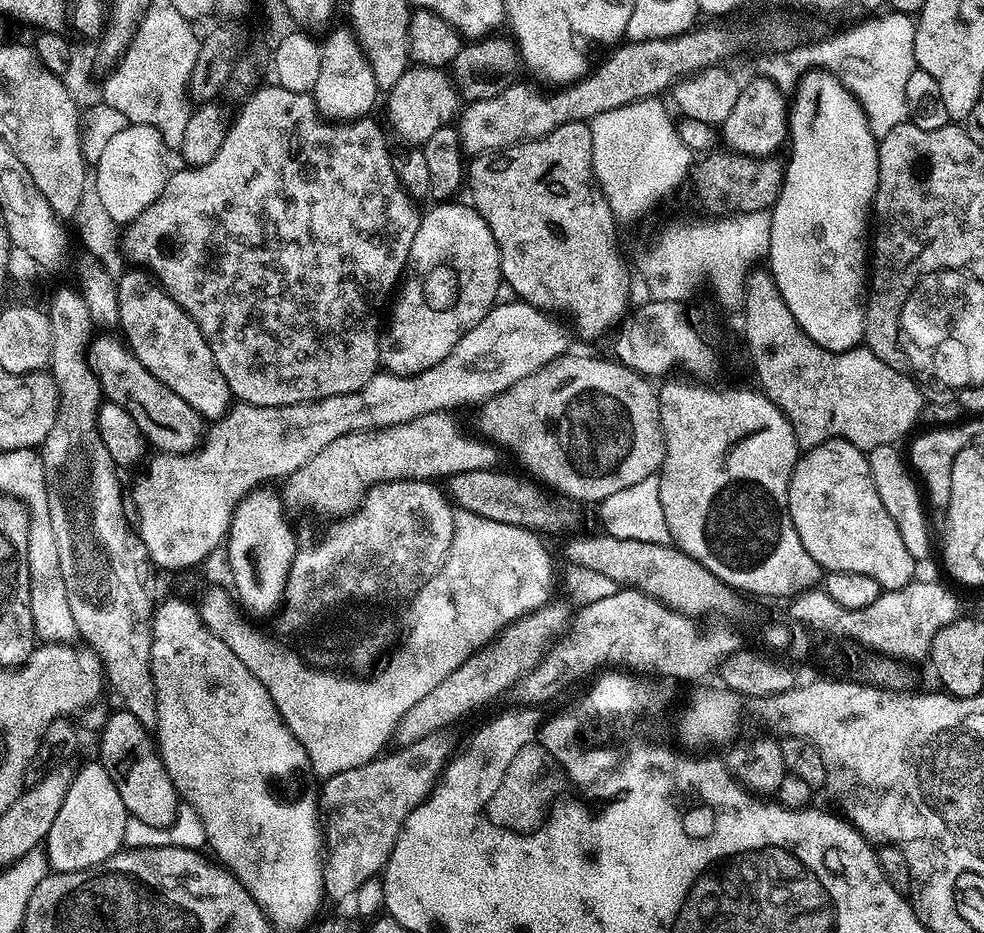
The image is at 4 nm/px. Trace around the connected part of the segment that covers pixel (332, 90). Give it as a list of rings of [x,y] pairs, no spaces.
[[[351,27],[336,28],[325,40],[319,41],[322,62],[318,69],[318,82],[310,93],[321,115],[333,120],[358,120],[369,115],[376,104],[378,89],[374,70],[368,61],[359,38]]]

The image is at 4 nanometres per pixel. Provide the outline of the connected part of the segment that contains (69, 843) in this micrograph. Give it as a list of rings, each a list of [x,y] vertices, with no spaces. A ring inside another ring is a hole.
[[[99,762],[82,765],[76,773],[71,773],[68,789],[62,798],[62,810],[54,814],[48,839],[42,845],[49,869],[52,872],[81,872],[106,862],[124,848],[129,818],[126,806],[122,806],[118,786],[114,786],[114,778],[106,774]]]

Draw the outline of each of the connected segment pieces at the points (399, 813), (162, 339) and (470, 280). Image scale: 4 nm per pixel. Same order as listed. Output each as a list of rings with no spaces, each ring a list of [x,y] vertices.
[[[435,734],[416,743],[405,743],[401,752],[381,754],[369,764],[363,764],[354,770],[342,770],[342,774],[327,777],[321,783],[324,785],[318,791],[318,808],[322,813],[322,840],[326,845],[326,855],[322,860],[323,895],[328,900],[344,900],[347,896],[349,899],[357,888],[383,869],[400,829],[404,827],[404,819],[428,797],[444,771],[450,751],[448,752],[447,742],[439,740],[440,738]]]
[[[147,271],[124,272],[116,280],[116,297],[118,298],[118,326],[123,339],[132,353],[138,358],[146,370],[150,370],[160,384],[171,390],[176,400],[190,405],[201,418],[211,422],[219,420],[233,403],[232,391],[228,389],[226,378],[222,378],[222,370],[214,362],[214,354],[210,354],[210,346],[206,338],[198,330],[198,326],[184,313],[182,306],[170,298],[170,294],[160,287],[159,283]]]
[[[440,202],[432,206],[436,208],[425,211],[420,217],[418,234],[414,234],[408,267],[391,305],[392,321],[389,324],[387,321],[386,331],[380,337],[380,363],[396,376],[413,376],[422,370],[430,370],[430,366],[438,366],[438,362],[458,346],[462,334],[474,330],[497,303],[502,277],[500,251],[494,242],[494,234],[490,234],[490,226],[486,226],[471,203],[456,203]]]

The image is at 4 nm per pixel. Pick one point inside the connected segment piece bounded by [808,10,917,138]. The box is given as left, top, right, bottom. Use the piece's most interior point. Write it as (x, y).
(874, 60)

